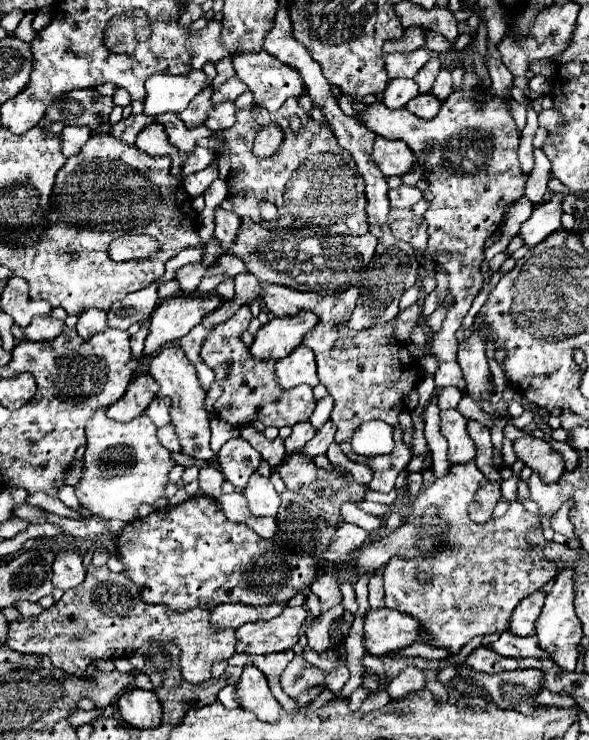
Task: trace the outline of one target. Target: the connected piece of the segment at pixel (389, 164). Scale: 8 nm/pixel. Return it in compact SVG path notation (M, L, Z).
M382 137L374 139L372 159L386 177L404 175L410 169L410 165L416 161L414 153L404 141L400 139L392 141L392 139L382 139Z

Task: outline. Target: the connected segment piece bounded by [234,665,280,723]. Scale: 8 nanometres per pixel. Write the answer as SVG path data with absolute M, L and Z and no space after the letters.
M246 665L242 669L242 675L236 683L234 697L240 703L240 707L256 711L256 715L260 719L266 719L268 723L278 719L280 703L274 699L272 691L268 687L268 681L258 667Z

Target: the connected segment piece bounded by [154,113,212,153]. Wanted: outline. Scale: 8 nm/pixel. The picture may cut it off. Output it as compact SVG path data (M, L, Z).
M176 113L156 115L154 121L164 127L170 145L174 145L178 151L184 151L184 153L194 151L196 139L200 139L200 137L210 137L210 135L212 135L212 131L210 131L208 127L204 127L204 125L194 127L194 129L188 129L188 127L178 119Z

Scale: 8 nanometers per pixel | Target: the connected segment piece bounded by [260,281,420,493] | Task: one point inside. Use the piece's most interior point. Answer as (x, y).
(368, 373)

